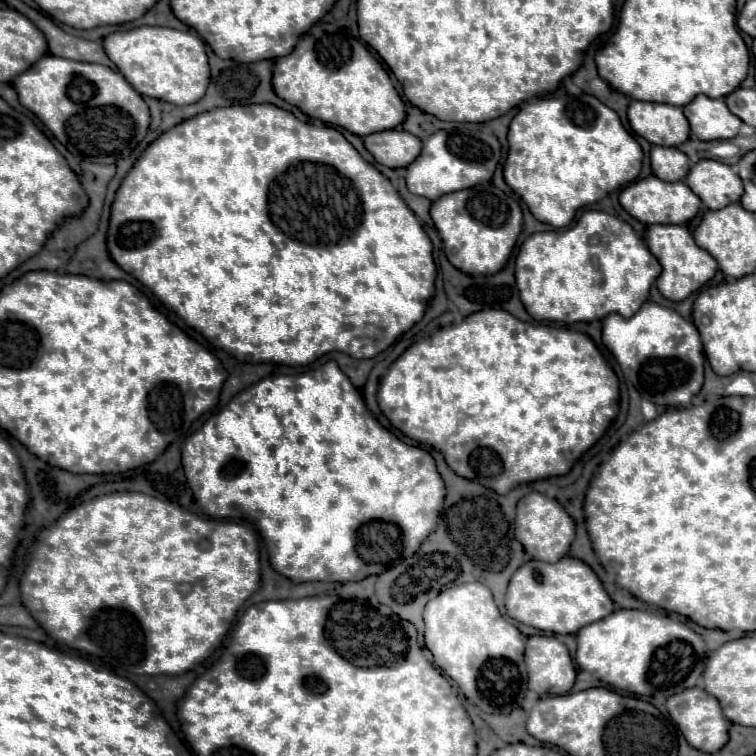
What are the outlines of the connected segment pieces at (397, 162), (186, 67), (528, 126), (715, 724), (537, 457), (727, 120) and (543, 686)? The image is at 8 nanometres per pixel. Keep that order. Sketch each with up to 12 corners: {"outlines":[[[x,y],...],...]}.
{"outlines":[[[405,129],[363,137],[385,167],[407,167],[421,139]],[[171,27],[103,39],[143,97],[197,103],[209,85],[205,43]],[[593,95],[533,99],[507,185],[557,229],[641,171]],[[701,687],[667,699],[691,747],[717,753],[729,741],[719,701]],[[485,309],[411,345],[385,417],[501,495],[619,411],[589,335]],[[697,95],[683,107],[691,135],[733,139],[741,119],[725,101]],[[527,639],[529,689],[565,695],[575,667],[565,643]]]}

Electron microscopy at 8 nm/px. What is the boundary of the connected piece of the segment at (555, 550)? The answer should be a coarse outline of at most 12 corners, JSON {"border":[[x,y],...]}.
{"border":[[531,491],[515,533],[539,561],[559,561],[575,523],[557,499]]}

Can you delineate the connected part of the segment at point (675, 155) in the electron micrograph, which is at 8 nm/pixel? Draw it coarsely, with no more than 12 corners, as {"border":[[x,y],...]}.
{"border":[[653,147],[663,181],[683,181],[691,161],[677,147]]}

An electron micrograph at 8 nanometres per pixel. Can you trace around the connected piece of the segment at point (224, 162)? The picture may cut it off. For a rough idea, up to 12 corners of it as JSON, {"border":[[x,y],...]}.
{"border":[[211,109],[107,249],[247,363],[371,359],[431,239],[337,129]]}

